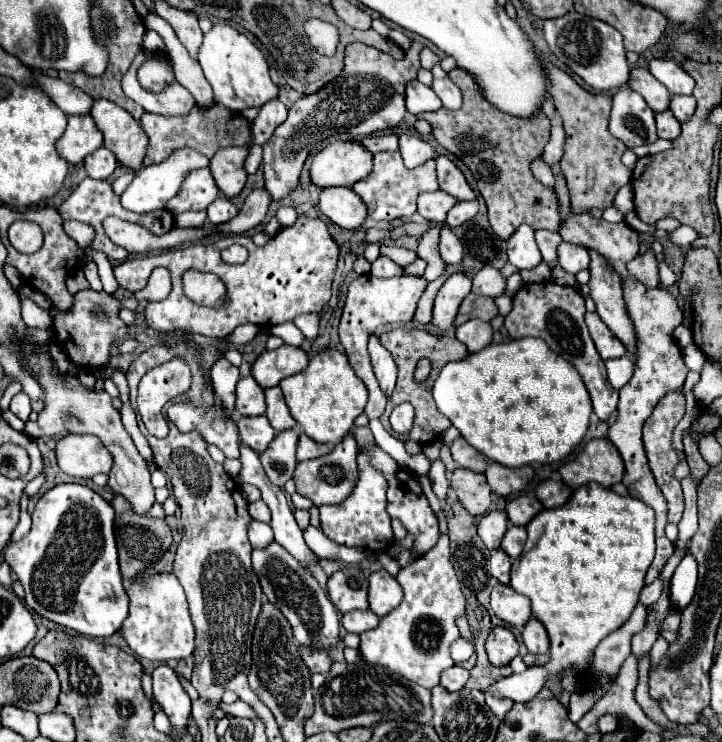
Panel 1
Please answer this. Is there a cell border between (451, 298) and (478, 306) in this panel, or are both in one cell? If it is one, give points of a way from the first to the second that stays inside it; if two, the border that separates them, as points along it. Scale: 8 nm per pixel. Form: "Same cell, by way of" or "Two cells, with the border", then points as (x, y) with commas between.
Two cells, with the border (455, 327), (454, 322), (459, 307), (461, 306), (463, 299), (465, 299), (465, 297), (467, 297), (467, 295), (471, 292)

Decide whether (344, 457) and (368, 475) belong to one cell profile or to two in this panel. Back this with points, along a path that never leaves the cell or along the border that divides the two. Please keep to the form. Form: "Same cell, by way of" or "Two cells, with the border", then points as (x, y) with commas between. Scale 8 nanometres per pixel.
Two cells, with the border (319, 508), (321, 505), (340, 503), (351, 494), (358, 479), (356, 456), (360, 448)

